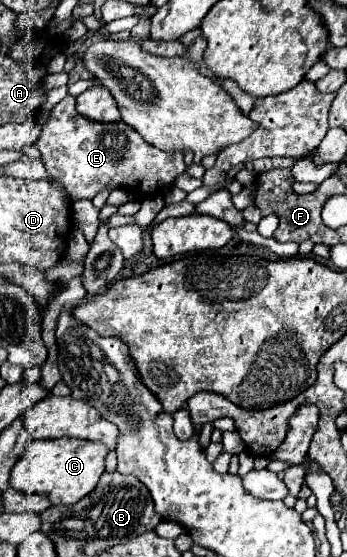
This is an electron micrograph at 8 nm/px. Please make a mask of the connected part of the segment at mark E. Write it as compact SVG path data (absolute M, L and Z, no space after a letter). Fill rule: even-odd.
M71 94L53 108L35 144L47 174L61 182L73 200L95 198L103 188L125 188L147 198L159 190L167 190L173 180L187 170L183 154L155 150L155 146L143 142L139 132L131 130L125 122L95 122L81 116L75 108L75 96Z

